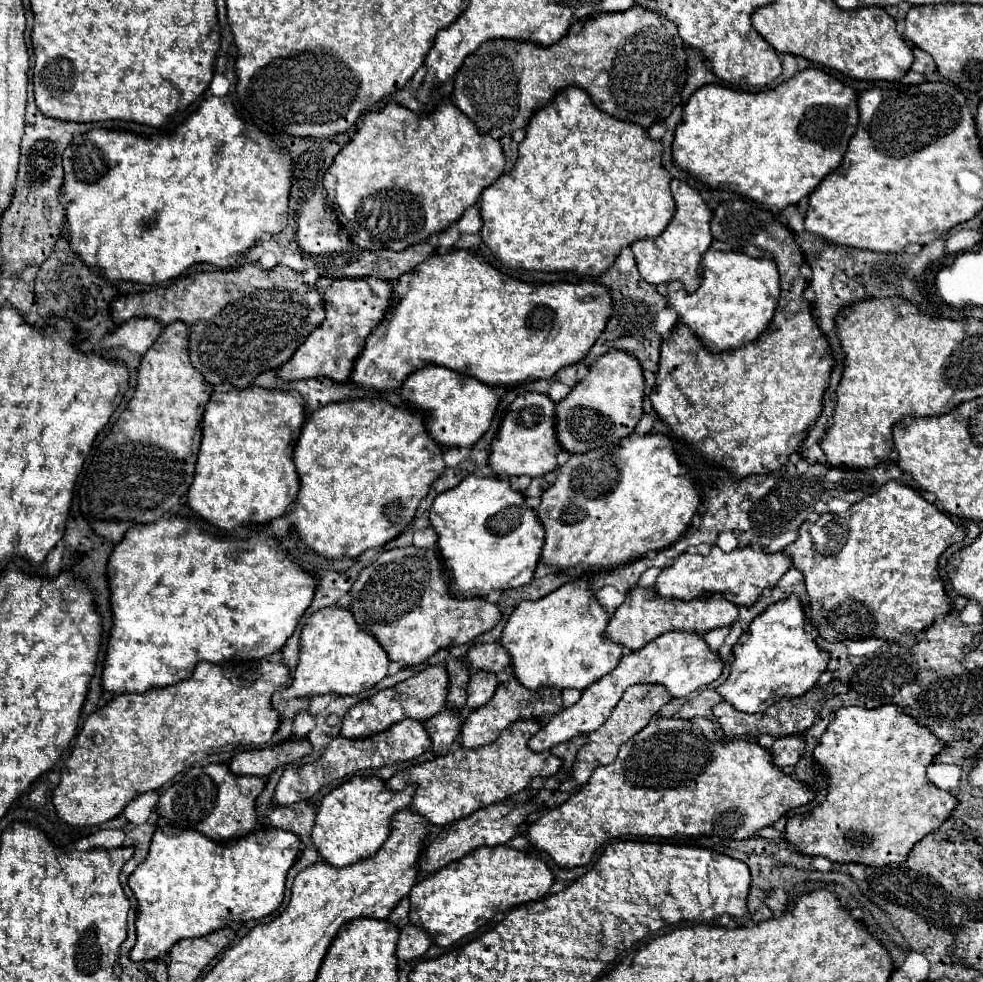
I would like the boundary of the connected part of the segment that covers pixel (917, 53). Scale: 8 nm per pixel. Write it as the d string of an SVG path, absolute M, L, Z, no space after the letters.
M914 47L912 51L914 51L914 63L912 63L912 71L922 73L922 75L932 75L932 73L936 73L934 59L932 59L932 57L930 57L926 51L922 51L922 49L918 49L918 47Z

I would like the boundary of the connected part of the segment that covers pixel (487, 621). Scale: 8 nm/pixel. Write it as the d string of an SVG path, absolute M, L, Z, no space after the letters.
M412 545L404 549L384 551L372 565L362 569L360 577L350 589L350 595L352 595L350 611L356 623L366 633L376 637L376 641L388 653L390 661L404 663L404 667L420 667L436 651L452 645L470 643L478 635L490 631L500 621L500 609L494 603L488 603L484 597L474 597L468 601L448 597L448 575L442 567L440 553L434 549L432 551L416 549Z

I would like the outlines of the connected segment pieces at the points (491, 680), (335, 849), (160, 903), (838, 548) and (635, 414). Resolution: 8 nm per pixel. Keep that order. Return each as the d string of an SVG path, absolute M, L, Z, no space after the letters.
M474 671L470 675L470 681L468 681L468 701L466 701L466 707L472 711L472 709L478 709L482 705L486 705L494 691L496 691L496 685L498 685L498 679L494 673L486 673L486 671Z
M352 777L322 799L316 811L312 843L318 849L320 857L334 867L346 867L372 857L390 835L392 815L408 807L410 801L412 787L394 793L384 789L384 783L376 777Z
M272 827L224 845L196 831L158 829L146 859L128 877L138 899L136 945L130 959L154 961L182 939L204 937L234 923L268 917L282 903L286 873L298 851L300 841L294 833Z
M888 481L842 515L824 513L816 521L806 521L798 531L798 539L790 543L784 553L792 565L804 573L810 617L820 637L836 641L876 637L912 647L924 627L952 609L944 593L944 583L938 577L938 557L948 545L962 539L964 529L956 525L950 515L938 511L912 487L900 481Z
M606 353L602 355L588 371L588 375L578 381L570 395L556 403L556 435L564 451L570 455L588 453L598 447L606 447L612 443L618 443L620 437L628 437L628 433L634 433L634 427L640 421L642 415L642 397L644 397L644 375L640 369L640 363L626 353Z

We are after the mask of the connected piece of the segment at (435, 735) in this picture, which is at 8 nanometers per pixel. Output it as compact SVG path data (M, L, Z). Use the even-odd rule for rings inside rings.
M442 709L424 723L424 729L432 741L434 755L446 755L450 751L460 733L460 725L462 717L456 717L456 713L448 713L448 709Z

